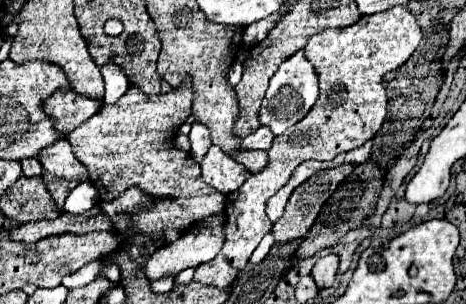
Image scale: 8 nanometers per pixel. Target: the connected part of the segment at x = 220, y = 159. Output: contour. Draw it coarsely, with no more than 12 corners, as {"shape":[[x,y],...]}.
{"shape":[[217,145],[203,157],[205,183],[223,195],[249,175]]}

